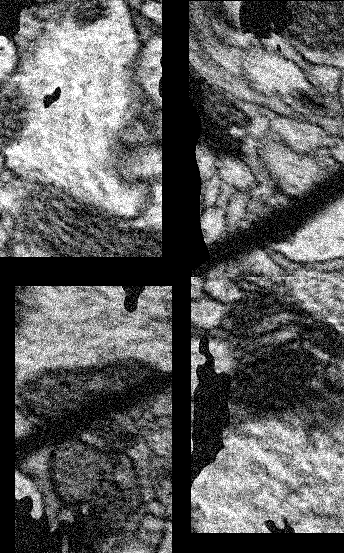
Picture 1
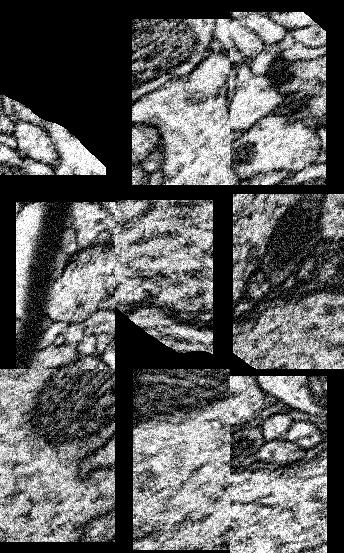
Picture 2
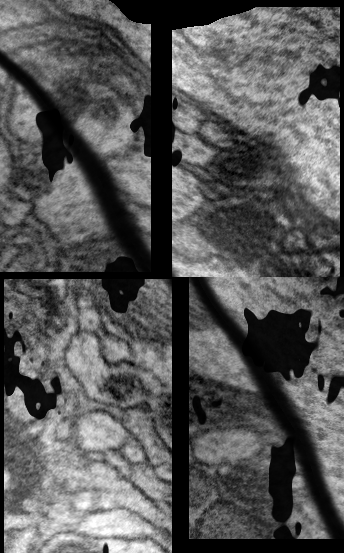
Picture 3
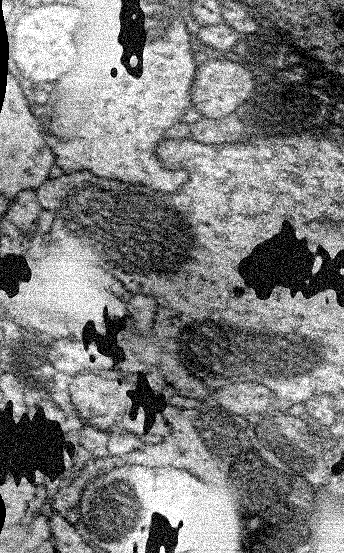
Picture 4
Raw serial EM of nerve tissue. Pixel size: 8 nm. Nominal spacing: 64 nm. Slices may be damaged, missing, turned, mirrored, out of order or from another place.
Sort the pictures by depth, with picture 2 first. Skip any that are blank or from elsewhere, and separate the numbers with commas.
2, 4, 1, 3

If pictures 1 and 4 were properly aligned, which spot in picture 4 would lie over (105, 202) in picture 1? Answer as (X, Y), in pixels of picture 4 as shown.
(146, 181)

